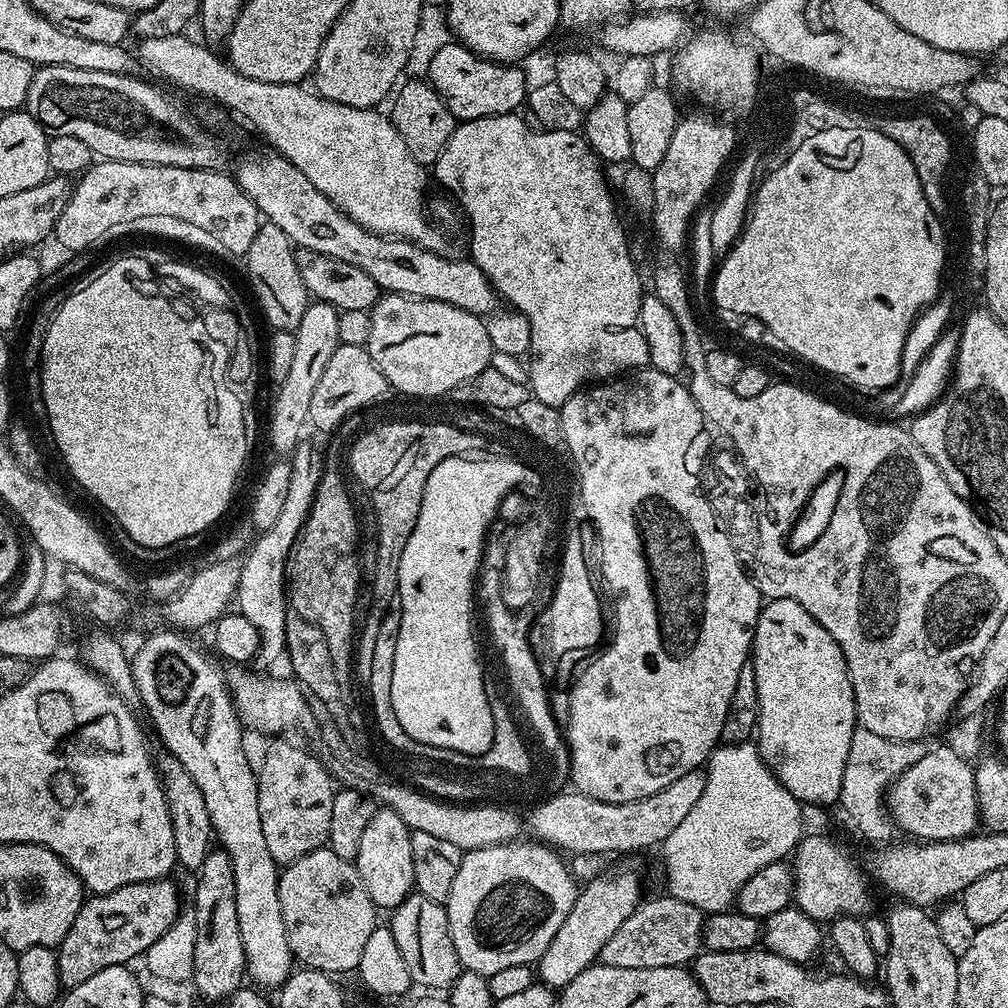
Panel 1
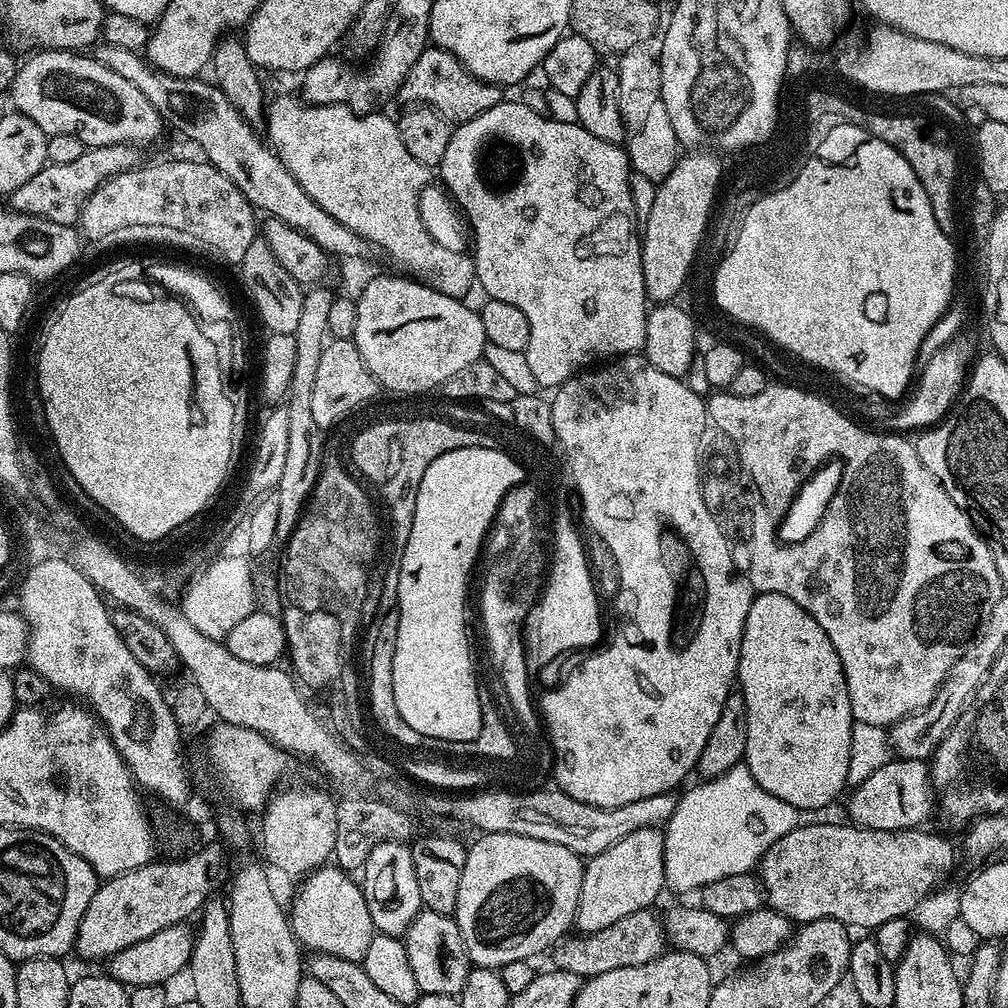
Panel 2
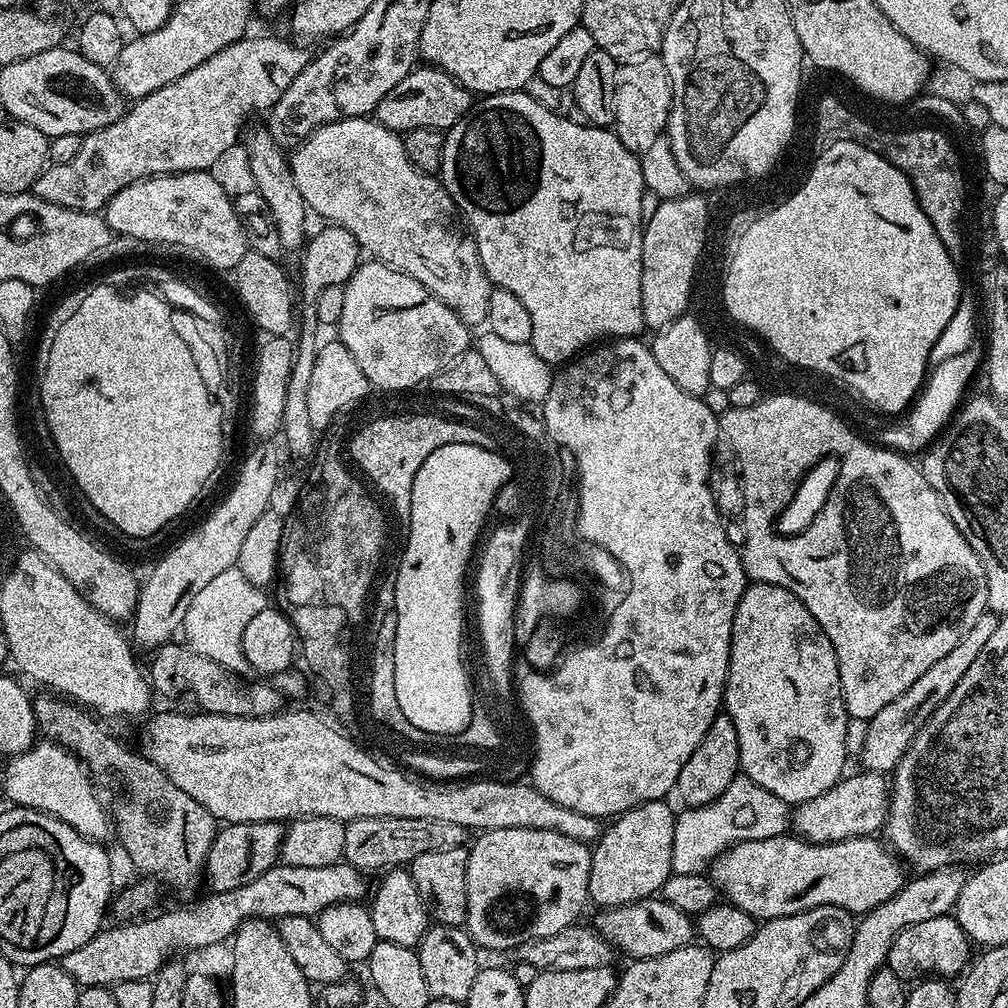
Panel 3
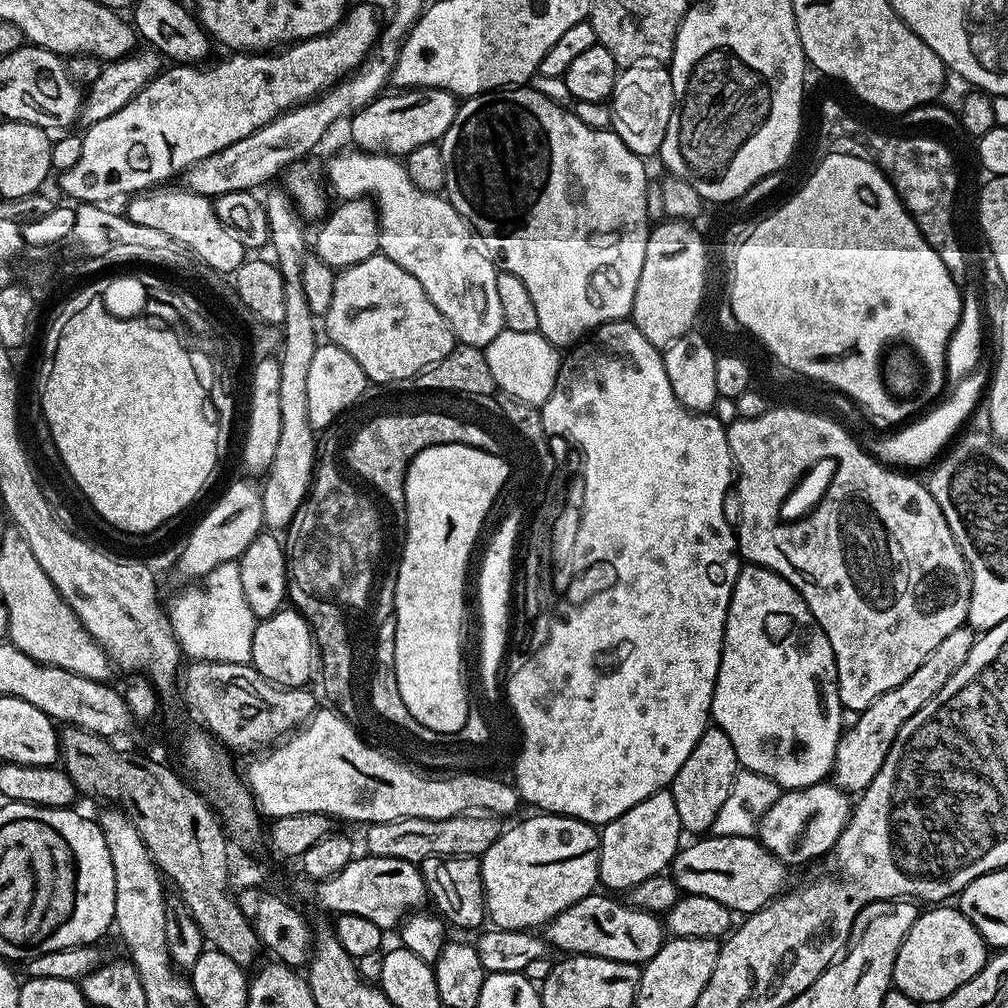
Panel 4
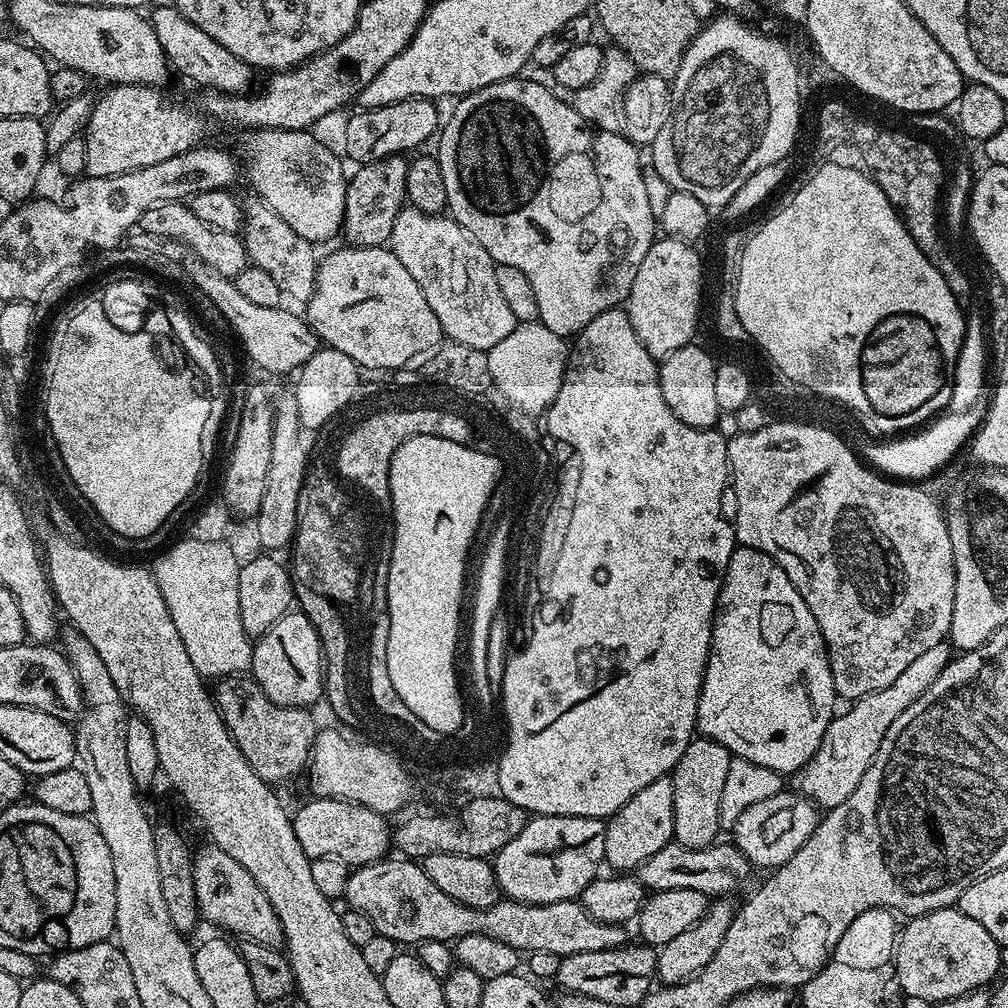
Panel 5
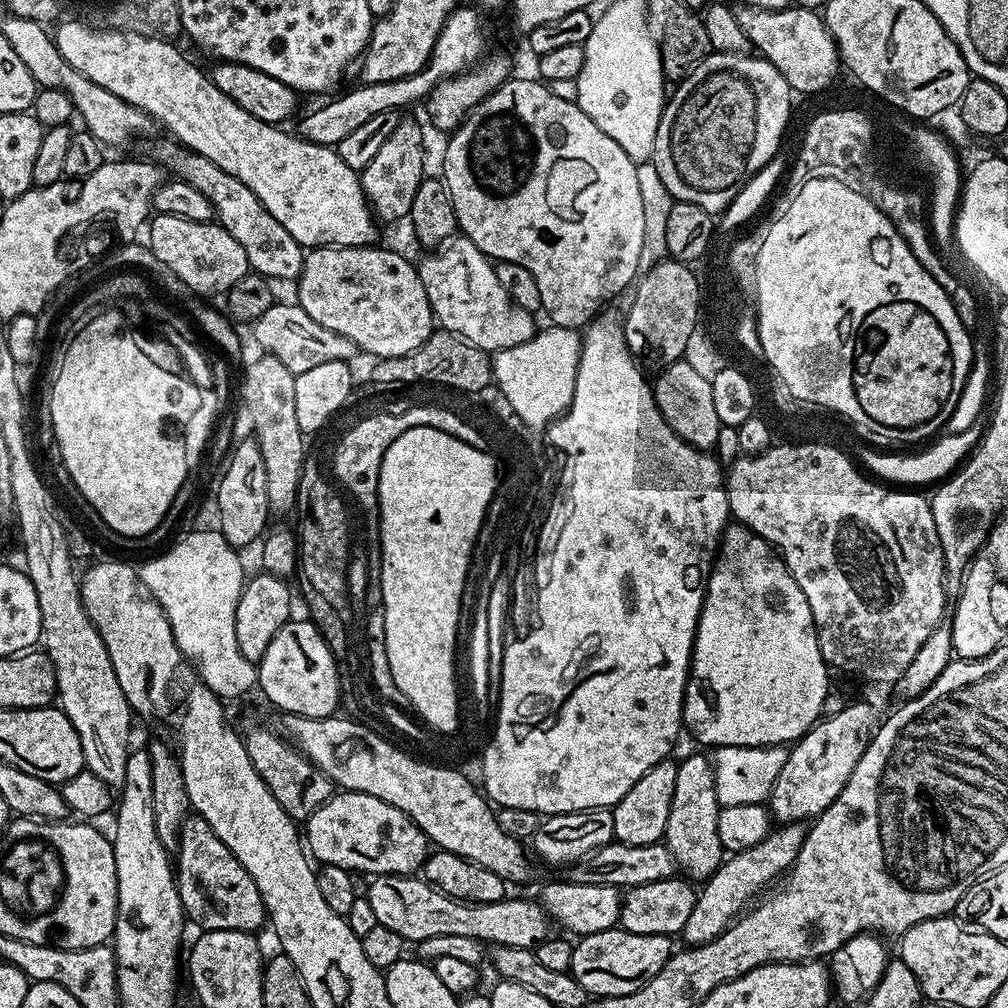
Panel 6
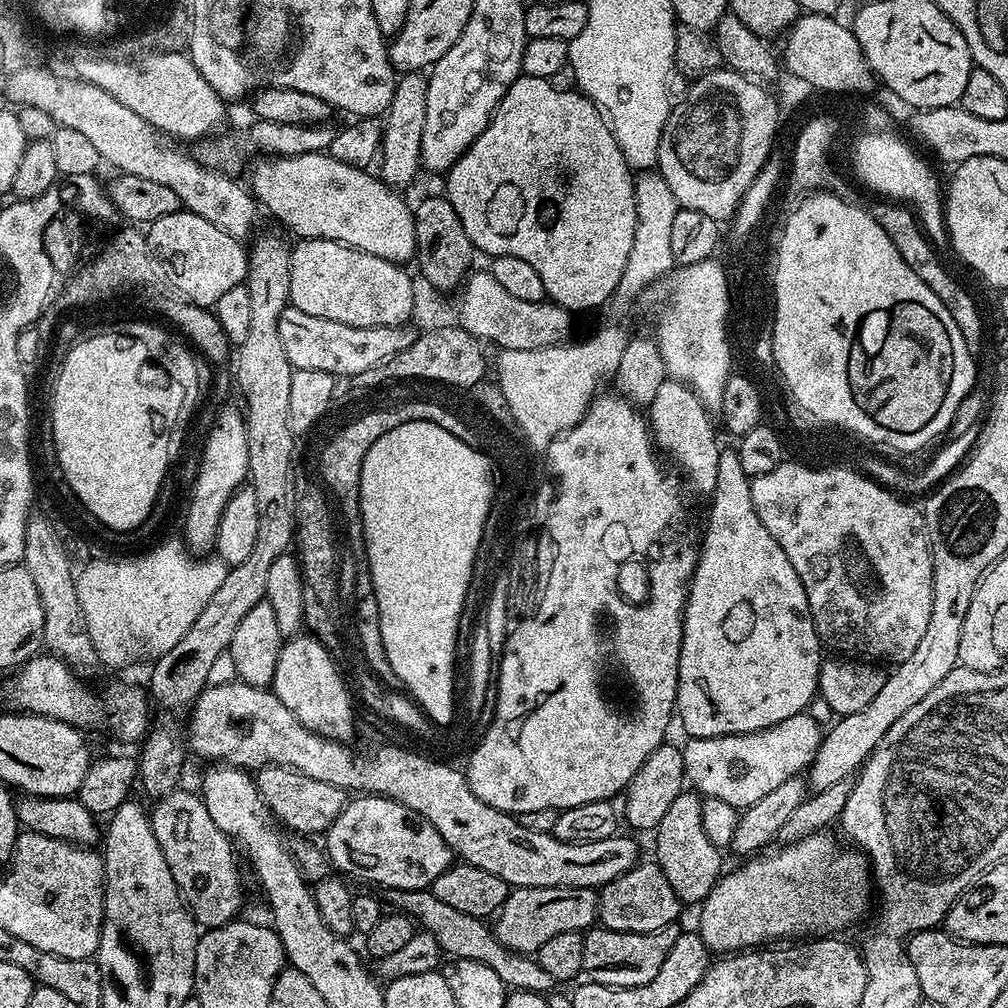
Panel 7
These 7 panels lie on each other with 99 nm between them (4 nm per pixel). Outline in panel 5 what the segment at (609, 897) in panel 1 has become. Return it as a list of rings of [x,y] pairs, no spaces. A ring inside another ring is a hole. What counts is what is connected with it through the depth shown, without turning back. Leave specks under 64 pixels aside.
[[[671,775],[657,776],[644,784],[634,798],[623,801],[606,820],[606,850],[604,858],[609,869],[628,874],[639,869],[646,858],[658,854],[662,846],[673,843],[674,786]]]

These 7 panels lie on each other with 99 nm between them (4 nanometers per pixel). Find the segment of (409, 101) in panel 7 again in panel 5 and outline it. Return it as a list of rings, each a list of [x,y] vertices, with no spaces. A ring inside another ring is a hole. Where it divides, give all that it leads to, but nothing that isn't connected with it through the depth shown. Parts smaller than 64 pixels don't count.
[[[403,155],[388,156],[373,164],[366,164],[355,169],[356,173],[348,176],[346,190],[346,210],[344,211],[344,226],[342,236],[354,248],[382,248],[392,239],[394,222],[401,208],[406,204],[406,172],[408,160]]]

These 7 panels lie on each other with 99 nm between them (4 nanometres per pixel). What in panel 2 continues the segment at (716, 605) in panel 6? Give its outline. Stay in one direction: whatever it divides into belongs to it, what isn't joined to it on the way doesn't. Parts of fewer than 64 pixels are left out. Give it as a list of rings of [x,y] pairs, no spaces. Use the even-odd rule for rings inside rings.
[[[762,592],[751,597],[746,622],[740,629],[740,657],[734,673],[738,681],[738,690],[746,702],[746,750],[742,763],[748,767],[750,774],[754,774],[754,782],[762,786],[762,790],[770,790],[774,798],[782,798],[782,802],[790,802],[798,810],[804,808],[824,808],[836,800],[836,795],[848,784],[848,767],[850,766],[850,734],[852,733],[853,719],[850,710],[850,694],[846,686],[846,674],[842,670],[842,662],[838,658],[838,650],[834,650],[834,642],[818,626],[818,622],[809,612],[802,610],[798,602],[786,598],[777,592]]]

